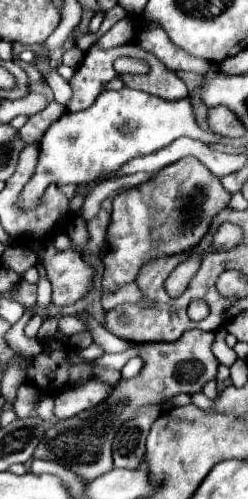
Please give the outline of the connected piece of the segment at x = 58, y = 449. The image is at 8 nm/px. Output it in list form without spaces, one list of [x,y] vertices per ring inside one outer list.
[[[186,330],[182,338],[178,338],[176,342],[144,344],[140,348],[140,358],[144,360],[144,368],[138,374],[138,378],[126,380],[120,386],[116,386],[112,394],[96,408],[86,410],[68,420],[60,420],[56,426],[50,426],[38,450],[34,452],[34,458],[56,460],[68,466],[70,470],[74,470],[76,474],[80,474],[88,482],[110,472],[114,468],[110,442],[116,436],[118,426],[122,426],[122,422],[132,418],[140,406],[164,404],[166,402],[164,398],[172,398],[176,394],[200,392],[208,380],[216,378],[220,362],[212,354],[212,342],[214,342],[214,332]]]

